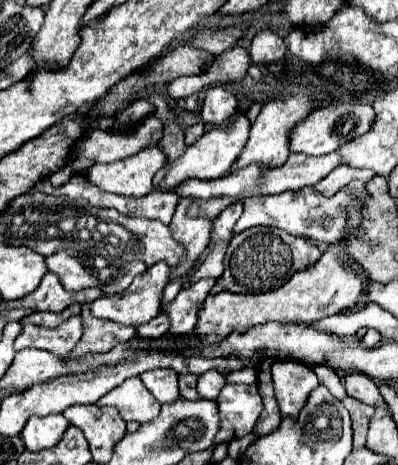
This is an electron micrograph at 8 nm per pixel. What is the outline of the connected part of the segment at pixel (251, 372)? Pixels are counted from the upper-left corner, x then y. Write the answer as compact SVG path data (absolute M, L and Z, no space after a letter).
M241 369L227 375L227 383L255 383L257 371L255 369Z

